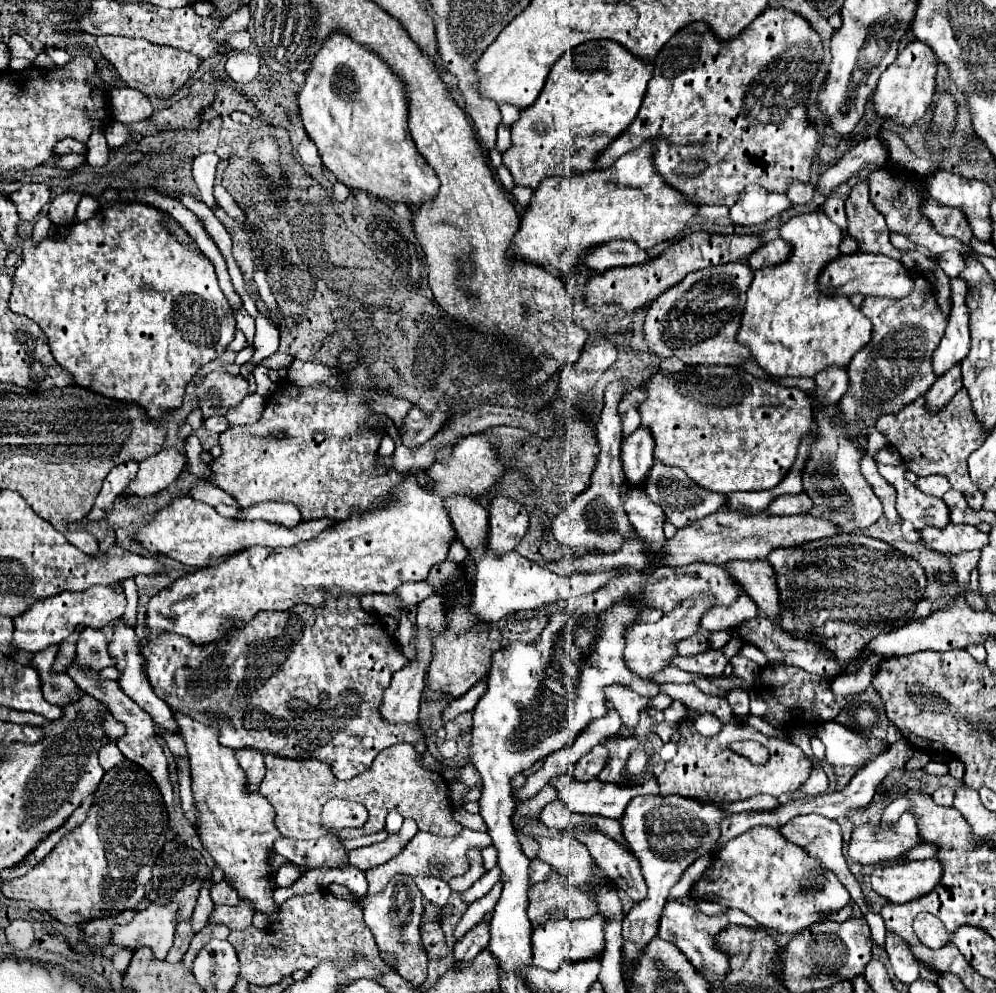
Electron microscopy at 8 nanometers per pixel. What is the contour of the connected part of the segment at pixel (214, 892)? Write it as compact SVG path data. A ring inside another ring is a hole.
M226 879L212 883L210 895L212 895L214 903L224 903L224 905L236 905L238 903L238 893L236 893L234 885Z

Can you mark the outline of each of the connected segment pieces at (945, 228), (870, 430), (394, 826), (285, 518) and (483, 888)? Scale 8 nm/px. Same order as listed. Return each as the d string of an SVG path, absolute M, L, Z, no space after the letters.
M932 197L930 199L922 199L922 215L928 217L934 225L934 229L940 235L950 235L960 239L962 243L968 243L972 237L972 229L966 223L966 217L960 209L952 209L952 207L944 207L940 203L936 203Z
M866 427L866 433L868 433L868 453L870 455L874 455L878 449L882 449L882 447L886 447L888 445L888 441L884 441L884 437L878 433L878 429L876 427Z
M390 809L386 817L386 831L394 833L394 831L400 831L400 827L402 827L402 815L396 809Z
M258 503L246 509L240 509L236 519L244 521L254 521L254 519L264 519L276 525L286 525L288 529L296 527L300 523L300 511L294 505L284 505L284 503Z
M494 867L492 871L488 871L488 873L486 873L482 879L478 879L470 889L466 889L466 891L462 893L462 899L464 899L466 903L472 903L472 901L484 897L484 895L494 887L496 881L500 881L500 869L498 869L498 867Z

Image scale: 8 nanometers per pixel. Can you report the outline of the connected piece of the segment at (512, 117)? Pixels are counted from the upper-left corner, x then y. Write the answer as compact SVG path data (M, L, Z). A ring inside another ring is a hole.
M500 103L498 107L500 107L500 113L502 113L502 123L504 123L506 127L510 127L512 123L518 121L520 111L518 111L514 105L504 105L504 103Z

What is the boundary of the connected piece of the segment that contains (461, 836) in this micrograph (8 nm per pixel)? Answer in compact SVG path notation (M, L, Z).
M464 827L456 837L442 837L442 835L434 835L434 833L424 833L424 831L418 831L412 839L410 839L410 845L404 847L402 853L398 853L394 859L390 859L388 863L384 865L378 865L374 869L368 869L366 871L366 879L368 879L368 893L380 893L388 879L396 873L406 873L410 877L416 877L416 875L432 875L432 877L438 877L438 879L444 879L444 881L450 881L458 875L464 875L468 869L470 869L470 861L468 861L468 851L472 847L476 849L484 849L484 847L490 847L492 841L488 839L488 833L486 831L474 831L474 829L468 829Z

